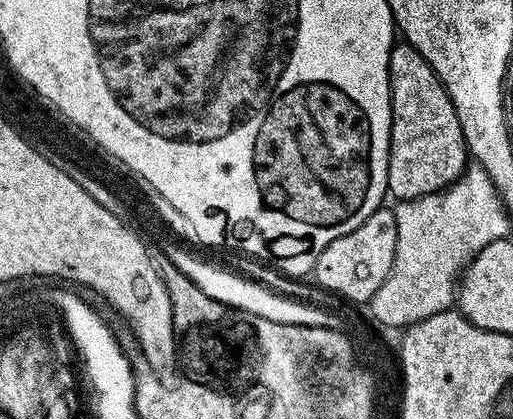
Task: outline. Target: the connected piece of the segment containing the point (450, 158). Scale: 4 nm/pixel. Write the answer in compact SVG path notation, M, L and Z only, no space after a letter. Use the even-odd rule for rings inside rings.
M393 45L388 65L392 93L392 148L388 156L388 194L396 200L438 194L469 169L468 145L458 124L458 112L440 77L415 48Z

